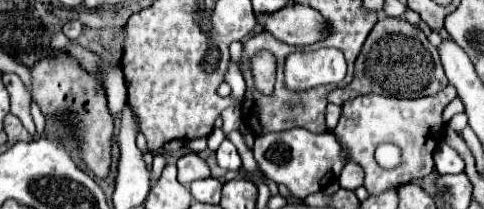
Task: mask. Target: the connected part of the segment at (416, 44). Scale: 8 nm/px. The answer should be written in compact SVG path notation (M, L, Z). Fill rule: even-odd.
M383 17L377 19L355 61L353 81L345 89L333 89L327 95L327 101L341 105L345 99L353 99L357 95L367 93L397 99L419 99L427 95L437 95L445 87L447 77L443 73L439 51L429 43L425 33L401 17Z

